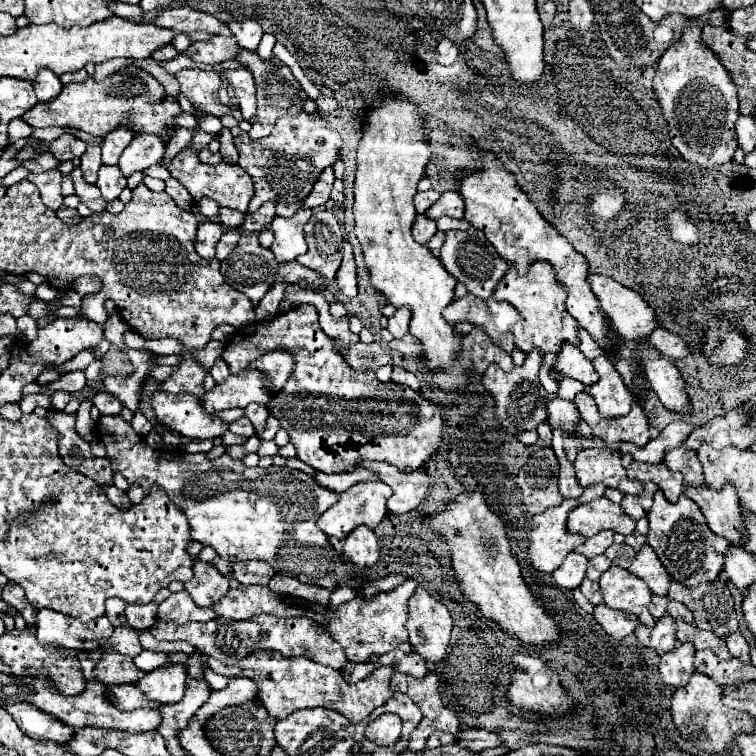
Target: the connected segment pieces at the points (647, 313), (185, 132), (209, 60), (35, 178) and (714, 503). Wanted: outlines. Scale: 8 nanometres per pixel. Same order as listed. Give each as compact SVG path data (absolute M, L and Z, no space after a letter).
M589 273L589 285L597 295L601 309L611 319L613 329L625 341L649 339L649 335L659 327L655 311L633 289L595 273Z
M179 127L176 129L174 136L166 146L166 152L162 159L162 163L169 162L175 155L190 144L193 133L186 127Z
M215 35L209 43L191 43L191 47L185 55L199 63L217 65L221 61L235 59L239 55L239 47L237 47L237 39L233 35L229 35L229 37Z
M57 169L45 171L41 175L29 173L29 181L37 185L41 199L45 201L47 207L57 211L63 205L63 195L61 195L61 173Z
M707 485L701 489L687 487L685 495L699 505L709 529L715 535L725 537L731 545L737 545L737 547L743 545L745 525L741 519L741 507L737 501L737 493L733 491L731 485L725 485L721 493L713 493L713 489L709 489Z

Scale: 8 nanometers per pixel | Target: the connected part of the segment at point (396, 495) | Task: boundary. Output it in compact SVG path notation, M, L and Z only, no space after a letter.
M375 461L373 473L377 473L381 481L385 481L393 489L393 495L387 499L387 511L393 515L413 511L423 501L429 487L429 477L425 471L405 473L391 463Z

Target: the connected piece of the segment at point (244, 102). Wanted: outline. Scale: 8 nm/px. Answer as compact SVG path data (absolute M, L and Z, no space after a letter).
M233 69L233 71L225 71L223 79L233 87L237 99L239 99L239 107L243 113L243 119L249 121L255 115L255 81L251 71L247 69Z

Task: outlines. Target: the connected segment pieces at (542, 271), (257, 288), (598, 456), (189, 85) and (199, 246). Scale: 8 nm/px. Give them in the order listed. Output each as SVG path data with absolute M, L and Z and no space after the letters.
M535 261L525 275L519 275L515 267L509 267L507 273L503 275L503 281L497 283L493 291L493 299L497 301L507 301L511 303L521 319L511 327L515 347L521 349L523 353L531 353L537 349L539 353L559 353L563 343L579 345L579 323L567 313L565 309L565 297L567 289L557 281L553 267L547 261Z
M241 235L231 255L221 263L221 273L229 287L245 293L257 305L269 291L277 265L273 253L259 245L257 235Z
M583 449L577 453L575 471L581 487L591 487L595 483L603 483L605 487L619 489L621 493L641 495L643 483L629 481L627 473L621 465L621 455L611 449Z
M185 69L185 71L179 71L175 75L175 79L181 85L181 93L189 99L189 103L193 107L197 107L209 115L215 115L215 117L231 113L231 115L235 115L235 119L241 119L239 111L229 111L227 107L215 103L213 93L217 93L219 85L221 85L221 77L217 71L213 71L213 69L209 69L209 71Z
M201 223L195 235L195 251L197 255L201 255L203 259L213 259L215 253L215 245L219 241L219 237L223 235L223 227L219 223Z

